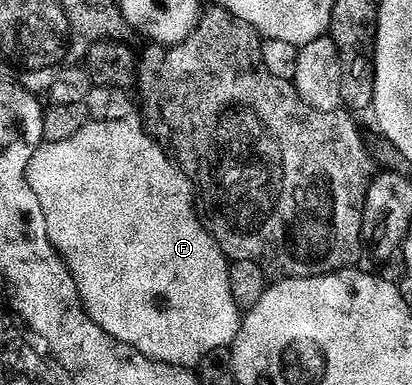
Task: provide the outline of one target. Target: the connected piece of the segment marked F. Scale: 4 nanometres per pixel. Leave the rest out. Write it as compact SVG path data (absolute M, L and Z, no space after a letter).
M135 117L101 122L90 120L85 126L78 128L74 136L66 136L66 140L41 141L34 156L30 156L30 164L24 175L31 190L34 191L34 196L38 196L42 216L46 216L46 236L54 249L60 253L61 260L66 264L78 288L78 296L80 303L84 305L84 311L90 316L90 320L94 320L94 324L98 324L98 328L102 328L119 342L133 346L139 354L145 354L155 362L169 362L172 366L185 368L199 364L202 356L210 352L210 348L228 346L236 339L236 333L240 331L242 311L230 296L229 259L224 257L224 253L218 248L207 228L200 223L194 205L192 184L184 175L184 171L169 157L165 147L161 146Z

